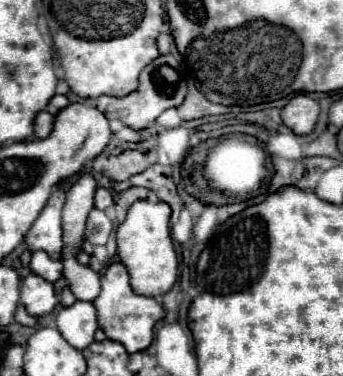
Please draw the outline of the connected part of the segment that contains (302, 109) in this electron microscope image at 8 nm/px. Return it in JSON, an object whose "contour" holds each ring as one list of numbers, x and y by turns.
{"contour":[[298,94,282,108,280,114,282,114,282,122,294,134,310,134,314,130,318,112,320,106,316,100,312,100,308,94]]}

